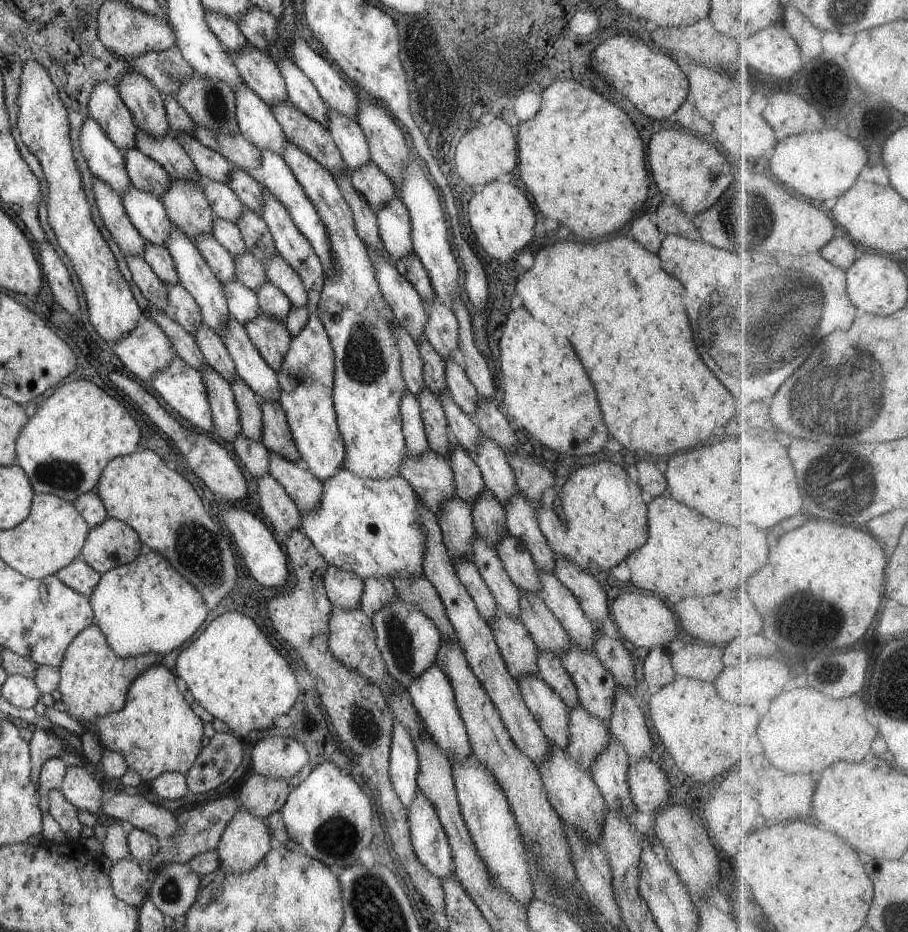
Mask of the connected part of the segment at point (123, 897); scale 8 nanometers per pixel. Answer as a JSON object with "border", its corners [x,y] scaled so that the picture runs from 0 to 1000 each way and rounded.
{"border":[[[132,923],[121,933],[121,944],[128,964],[151,975],[164,961],[166,941],[149,923]]]}

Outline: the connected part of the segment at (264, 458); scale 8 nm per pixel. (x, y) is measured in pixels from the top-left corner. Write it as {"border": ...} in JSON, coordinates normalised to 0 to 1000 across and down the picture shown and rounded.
{"border":[[[265,466],[254,475],[262,494],[278,509],[280,514],[296,508],[297,491],[295,489],[297,489],[297,485],[287,474],[273,472]]]}

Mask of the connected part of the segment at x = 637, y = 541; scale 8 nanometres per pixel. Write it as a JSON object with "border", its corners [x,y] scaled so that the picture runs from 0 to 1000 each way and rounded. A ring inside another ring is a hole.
{"border":[[[659,495],[643,499],[628,510],[620,519],[619,552],[621,552],[623,571],[630,583],[635,585],[638,598],[645,603],[656,605],[661,612],[674,612],[683,603],[688,602],[696,592],[711,584],[713,573],[713,541],[707,535],[707,526],[698,518],[682,498],[673,495]]]}

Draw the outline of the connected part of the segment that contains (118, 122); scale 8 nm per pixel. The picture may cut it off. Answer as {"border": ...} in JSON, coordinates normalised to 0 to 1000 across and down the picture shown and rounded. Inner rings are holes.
{"border":[[[119,88],[106,90],[97,109],[98,124],[137,164],[150,158],[151,137],[131,99]]]}

